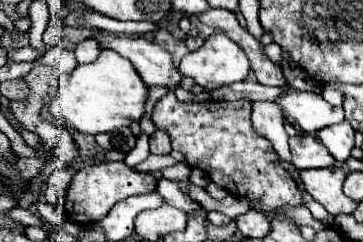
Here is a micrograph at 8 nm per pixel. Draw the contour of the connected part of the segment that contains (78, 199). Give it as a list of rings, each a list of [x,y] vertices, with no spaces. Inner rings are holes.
[[[100,163],[100,165],[84,167],[72,177],[72,183],[66,191],[64,211],[70,217],[70,221],[88,225],[108,215],[108,211],[118,201],[124,201],[126,197],[132,197],[132,195],[152,193],[152,191],[156,191],[156,177],[152,173],[136,173],[124,163]]]

